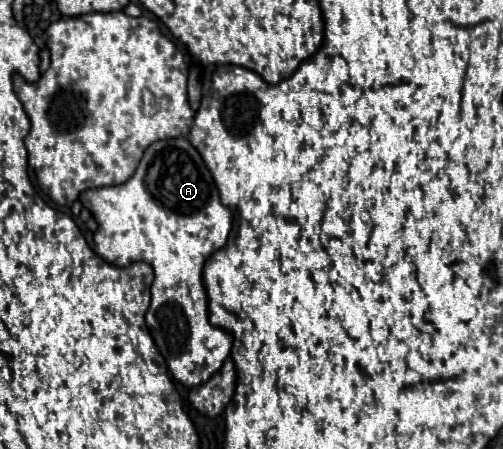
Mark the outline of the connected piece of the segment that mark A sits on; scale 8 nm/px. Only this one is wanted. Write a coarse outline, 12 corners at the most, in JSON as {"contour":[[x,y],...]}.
{"contour":[[187,138],[89,188],[96,254],[155,270],[147,328],[183,386],[231,352],[205,260],[233,214]]}

